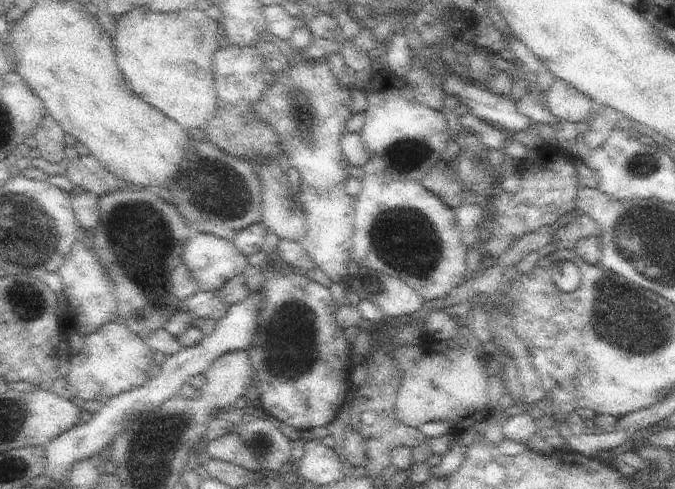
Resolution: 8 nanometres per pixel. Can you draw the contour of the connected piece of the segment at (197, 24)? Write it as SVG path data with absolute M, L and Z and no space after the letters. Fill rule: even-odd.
M136 7L121 19L113 20L108 29L112 34L120 70L132 90L166 116L180 122L184 128L204 130L217 113L218 93L213 75L213 58L220 48L218 38L223 33L220 21L198 9L161 13Z

